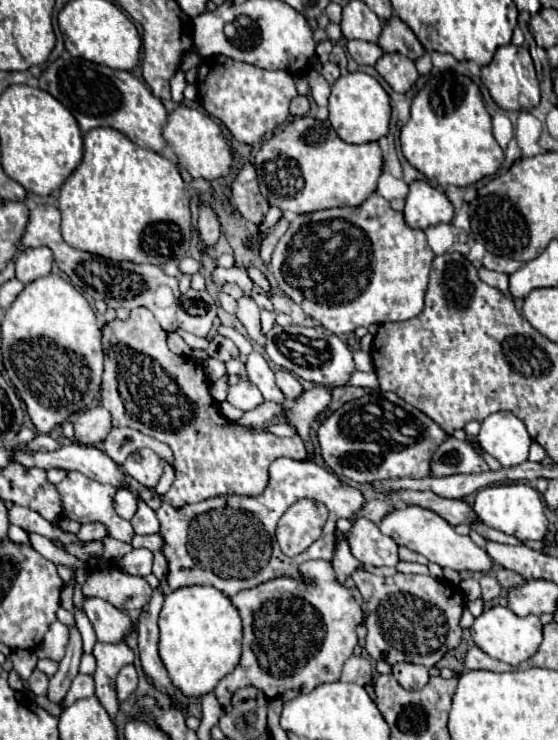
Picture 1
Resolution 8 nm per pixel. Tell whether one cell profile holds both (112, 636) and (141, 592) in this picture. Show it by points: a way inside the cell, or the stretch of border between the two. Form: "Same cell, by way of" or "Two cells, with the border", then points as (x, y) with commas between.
Two cells, with the border (83, 598), (100, 598), (114, 605), (116, 609), (120, 609), (120, 611), (123, 611)

